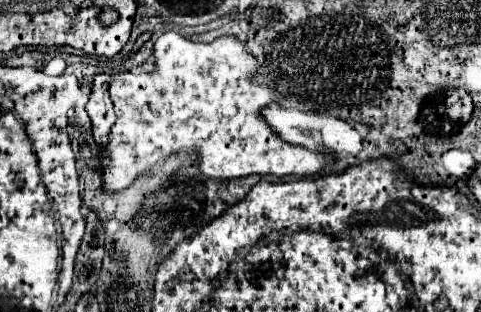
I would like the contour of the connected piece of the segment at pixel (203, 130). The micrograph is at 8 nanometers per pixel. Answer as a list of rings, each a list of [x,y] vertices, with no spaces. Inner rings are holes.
[[[168,31],[154,43],[156,69],[152,73],[96,75],[86,113],[92,119],[94,139],[100,145],[104,189],[122,191],[138,173],[160,157],[198,147],[200,169],[212,179],[258,175],[314,175],[332,163],[332,157],[282,141],[260,117],[260,109],[278,99],[268,85],[254,85],[248,73],[256,61],[234,37],[214,43],[194,43]]]

